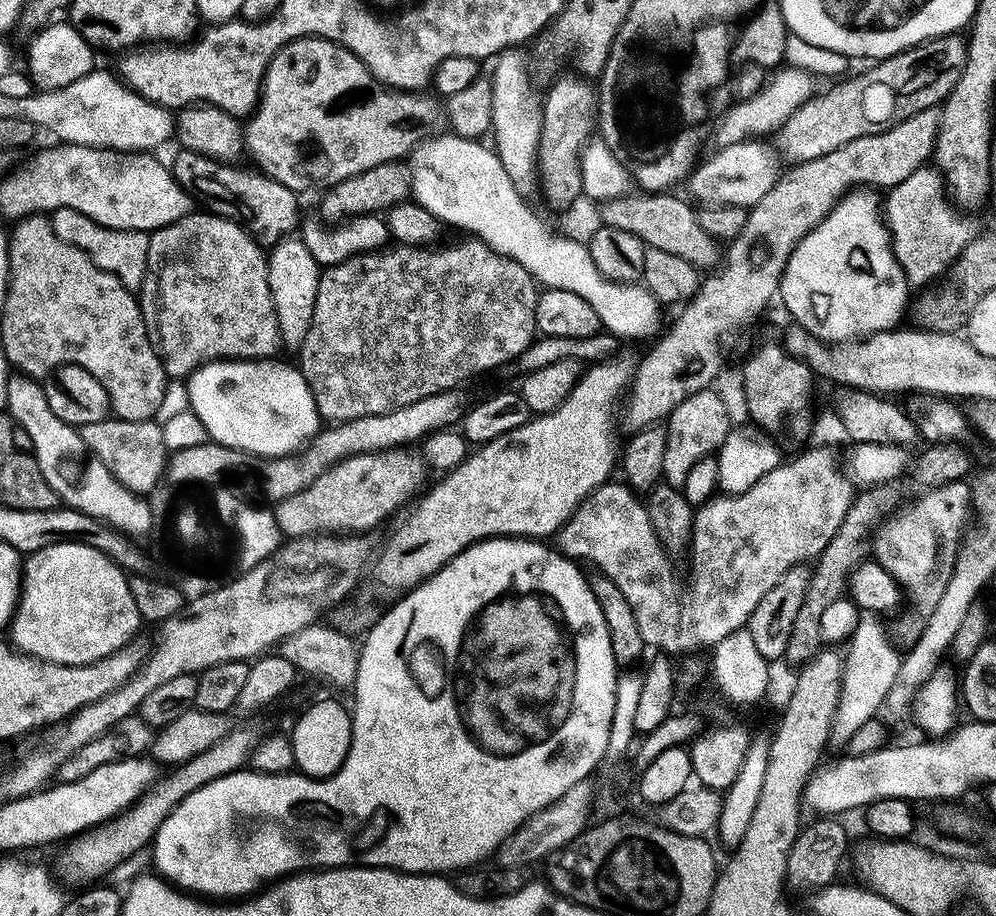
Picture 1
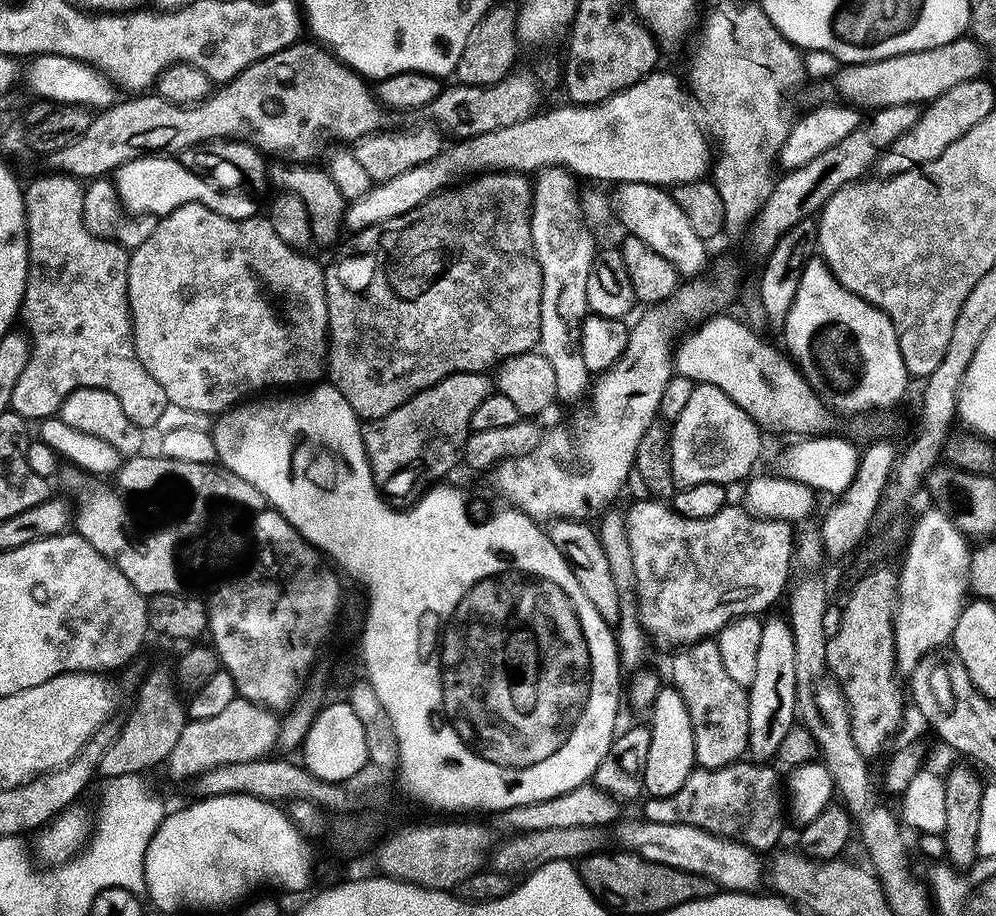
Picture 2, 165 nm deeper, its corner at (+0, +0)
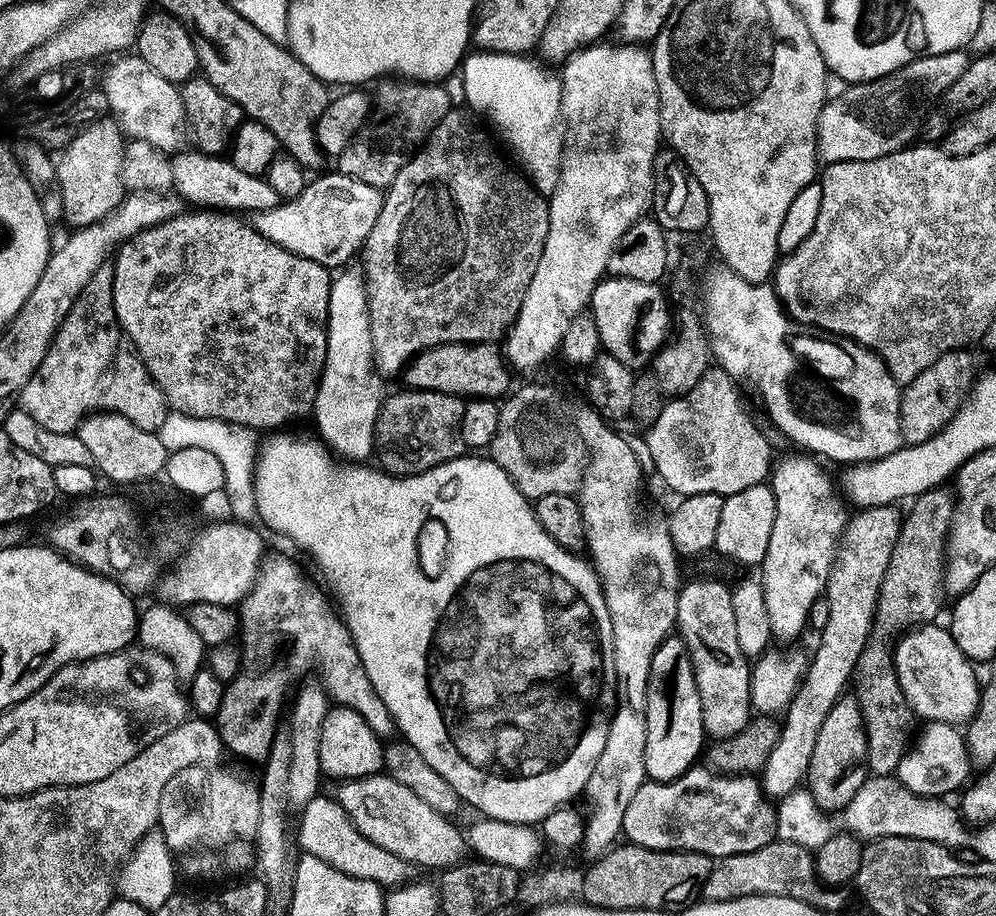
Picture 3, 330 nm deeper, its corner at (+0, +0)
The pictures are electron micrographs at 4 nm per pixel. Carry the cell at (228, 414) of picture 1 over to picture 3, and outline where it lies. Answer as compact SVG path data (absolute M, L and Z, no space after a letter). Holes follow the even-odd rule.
M292 430L277 431L275 434L269 435L272 437L265 444L263 441L259 445L252 473L252 489L256 495L256 516L266 527L273 528L274 531L281 532L284 536L289 536L298 547L305 548L320 563L325 578L334 584L336 594L340 598L340 604L338 600L339 609L341 606L344 610L344 612L342 611L342 619L348 625L348 632L358 650L358 658L362 658L362 666L366 666L366 674L370 674L370 682L374 682L374 690L378 690L382 702L386 702L390 714L395 718L399 735L409 744L415 746L418 754L422 754L422 758L426 758L426 762L430 762L430 766L434 766L434 770L438 770L438 774L442 774L442 778L446 778L446 782L450 782L450 786L454 786L454 790L458 790L461 801L467 807L469 804L470 807L477 808L480 811L477 813L481 817L536 826L559 808L571 805L575 801L572 799L583 793L586 782L590 778L590 770L594 770L594 762L598 762L598 754L602 754L602 746L606 746L608 719L612 717L612 710L616 707L614 638L610 626L610 614L606 610L606 602L604 601L604 591L600 588L600 578L597 576L595 568L583 555L567 552L565 548L560 548L558 542L554 542L550 538L550 534L546 534L546 530L542 530L533 505L517 490L514 482L506 474L506 470L499 468L490 458L484 457L483 460L480 457L483 455L465 454L456 460L446 462L442 466L434 466L430 470L419 472L413 476L390 476L383 470L377 470L375 467L373 467L374 469L364 468L368 466L361 466L356 462L346 462L342 464L342 467L338 467L335 464L337 461L334 459L333 453L329 451L323 440L315 435L312 435L313 437L295 436L294 433L288 431Z

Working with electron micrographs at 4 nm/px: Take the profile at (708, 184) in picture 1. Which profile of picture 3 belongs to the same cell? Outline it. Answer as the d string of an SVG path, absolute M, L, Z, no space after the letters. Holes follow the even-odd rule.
M967 51L943 52L933 56L920 56L904 64L898 70L886 74L877 80L865 80L862 84L853 84L837 100L829 100L825 103L818 126L818 138L816 139L816 151L819 159L825 165L834 162L850 162L851 160L873 160L889 156L895 152L909 147L916 135L921 135L926 121L934 107L943 96L944 92L958 82L958 78L968 69L970 59Z

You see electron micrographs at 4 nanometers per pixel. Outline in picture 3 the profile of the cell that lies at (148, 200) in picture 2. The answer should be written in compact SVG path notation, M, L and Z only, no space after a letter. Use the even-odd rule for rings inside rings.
M185 150L171 157L172 179L175 195L181 201L192 206L203 206L208 210L223 210L228 214L255 214L265 212L281 203L280 196L274 194L274 186L264 176L246 174L246 170L238 170L231 159L223 155L207 156L199 150Z

